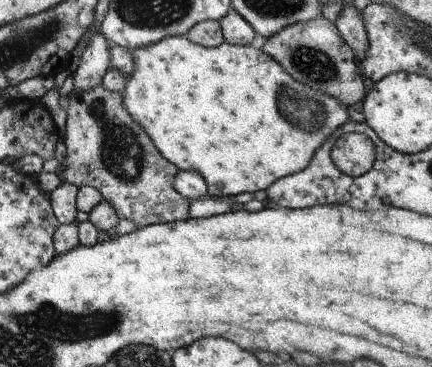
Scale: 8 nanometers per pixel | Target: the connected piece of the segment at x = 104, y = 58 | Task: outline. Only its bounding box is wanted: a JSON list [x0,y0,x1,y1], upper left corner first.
[61,32,111,104]

